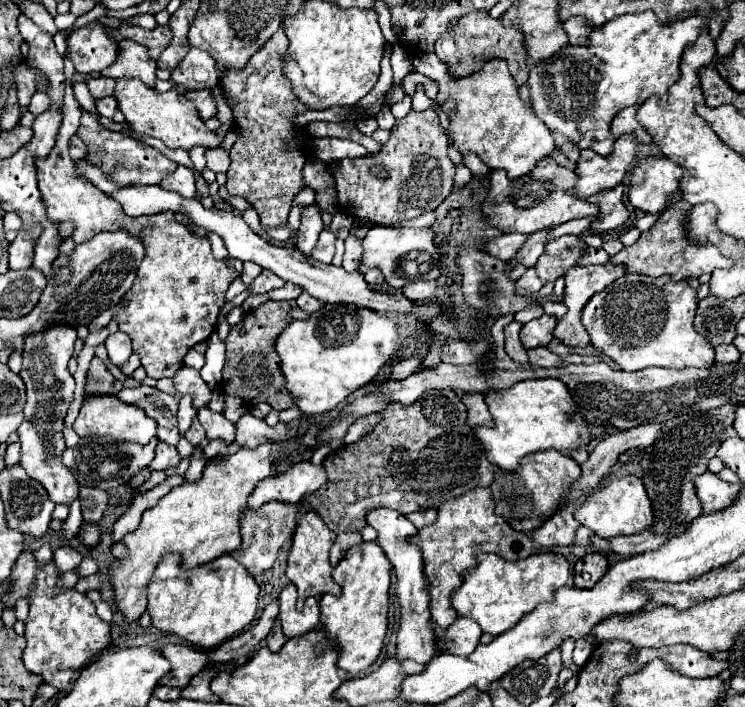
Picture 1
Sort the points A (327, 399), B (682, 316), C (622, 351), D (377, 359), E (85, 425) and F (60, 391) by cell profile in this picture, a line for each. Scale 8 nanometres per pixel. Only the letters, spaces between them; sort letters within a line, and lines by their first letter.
A D
B C
E
F

